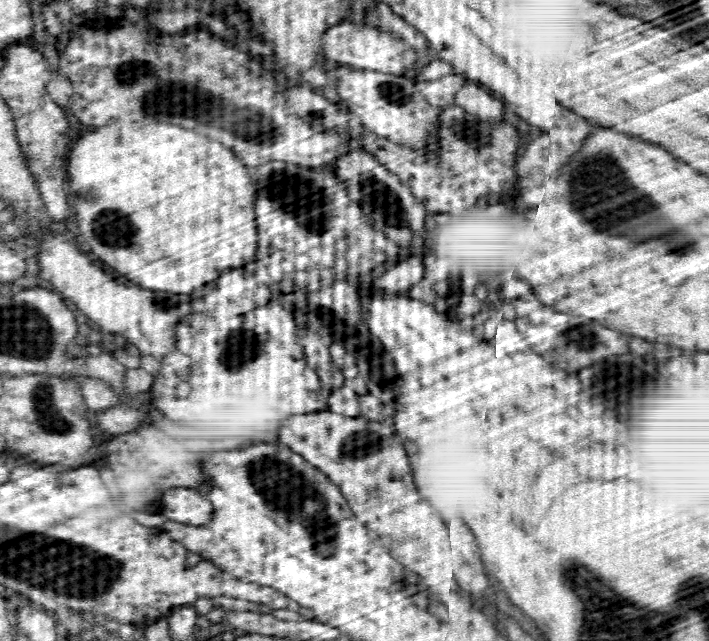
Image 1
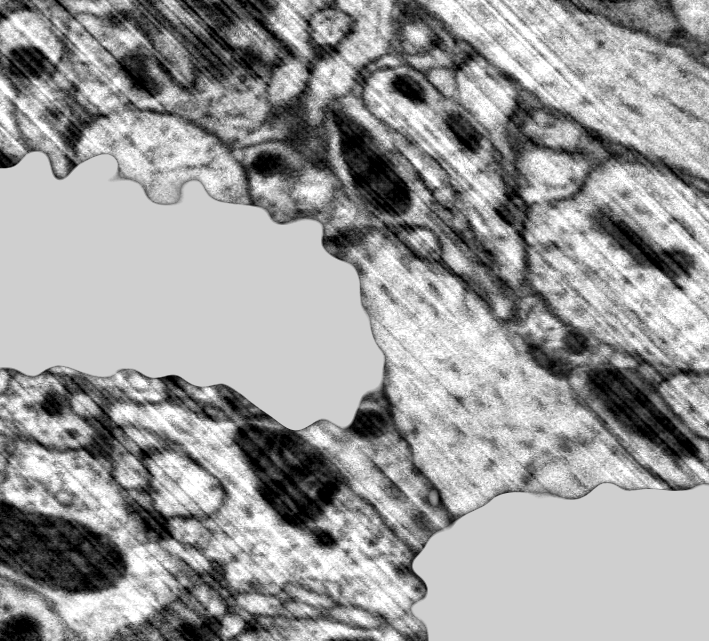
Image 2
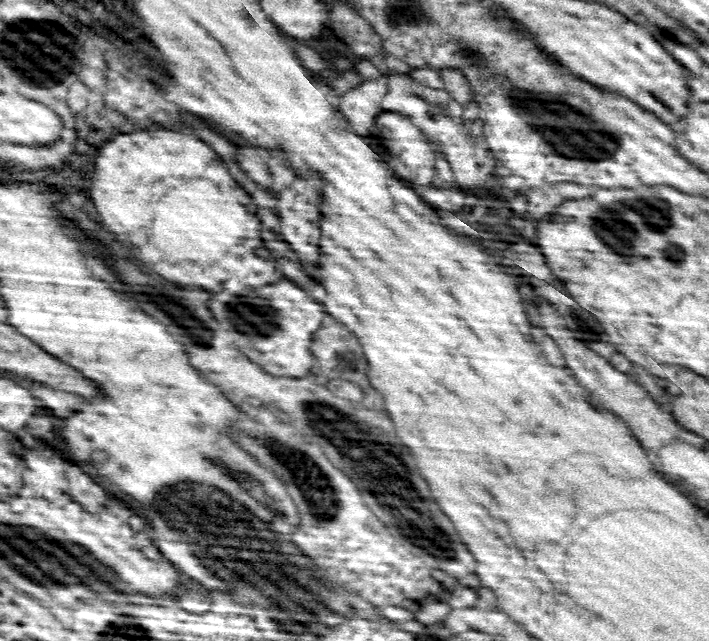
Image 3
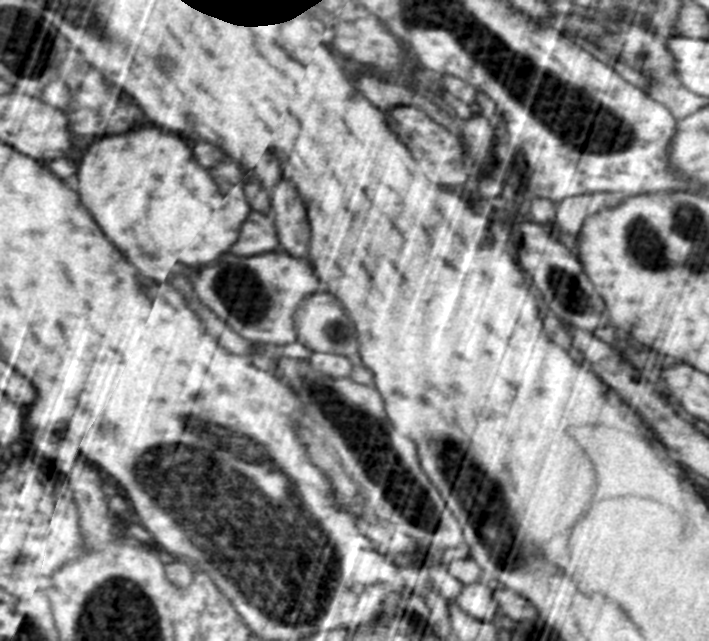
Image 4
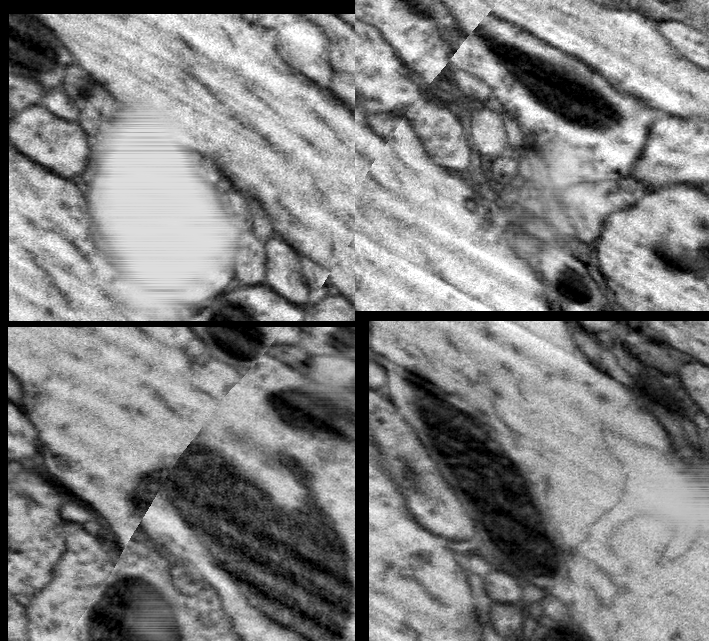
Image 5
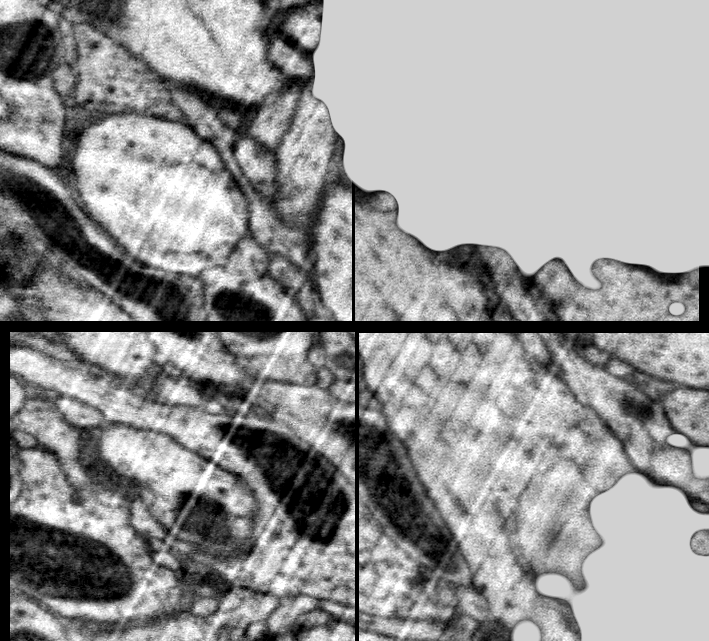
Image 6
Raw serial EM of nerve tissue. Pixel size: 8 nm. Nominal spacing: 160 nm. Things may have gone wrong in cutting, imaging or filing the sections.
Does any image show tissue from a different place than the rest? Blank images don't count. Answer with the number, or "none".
none

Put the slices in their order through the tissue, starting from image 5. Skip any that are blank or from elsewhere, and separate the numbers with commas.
5, 4, 3, 6, 2, 1

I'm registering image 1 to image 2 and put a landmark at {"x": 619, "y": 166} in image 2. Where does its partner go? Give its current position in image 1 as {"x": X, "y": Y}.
{"x": 622, "y": 150}

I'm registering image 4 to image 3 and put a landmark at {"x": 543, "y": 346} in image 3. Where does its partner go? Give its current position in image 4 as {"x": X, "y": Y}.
{"x": 535, "y": 321}

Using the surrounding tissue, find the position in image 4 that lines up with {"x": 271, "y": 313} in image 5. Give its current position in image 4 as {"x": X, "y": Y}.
{"x": 277, "y": 275}

